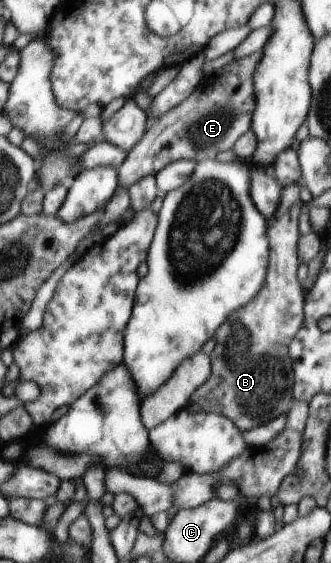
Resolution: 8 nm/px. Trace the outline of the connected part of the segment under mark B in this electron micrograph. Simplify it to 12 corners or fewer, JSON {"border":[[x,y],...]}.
{"border":[[299,184],[281,188],[260,292],[213,332],[180,410],[249,430],[288,412],[303,321]]}

